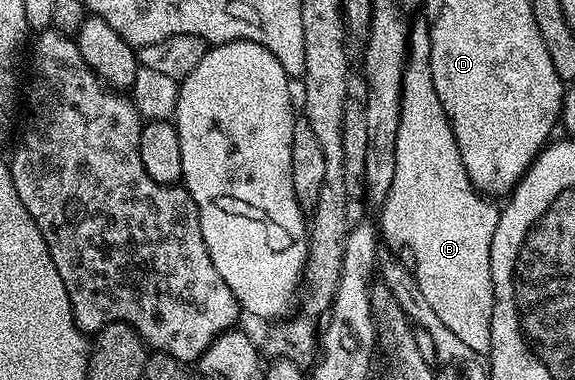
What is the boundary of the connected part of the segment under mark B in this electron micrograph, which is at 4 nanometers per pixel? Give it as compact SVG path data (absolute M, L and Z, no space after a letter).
M419 21L408 31L408 58L406 72L402 74L400 129L396 133L396 177L392 177L392 189L388 189L388 197L380 207L380 231L385 238L387 235L403 243L414 254L412 271L417 276L420 291L437 316L469 348L483 353L489 352L492 341L494 286L490 272L490 246L500 214L499 208L494 208L490 203L493 202L470 184L464 161L460 161L460 149L456 145L452 125L432 85L430 24Z

